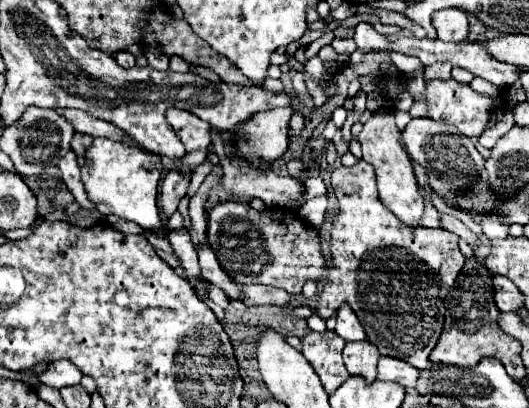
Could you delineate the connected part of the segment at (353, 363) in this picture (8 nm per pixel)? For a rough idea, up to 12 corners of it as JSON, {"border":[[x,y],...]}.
{"border":[[368,340],[344,346],[350,376],[376,380],[378,350]]}

